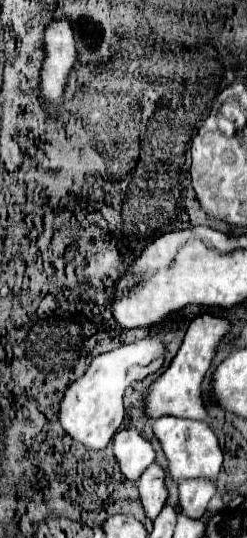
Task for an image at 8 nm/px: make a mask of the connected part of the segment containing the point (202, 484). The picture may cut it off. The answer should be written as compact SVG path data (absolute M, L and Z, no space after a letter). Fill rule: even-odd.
M184 480L178 484L178 496L180 496L180 514L188 518L202 518L206 504L216 492L216 480Z

